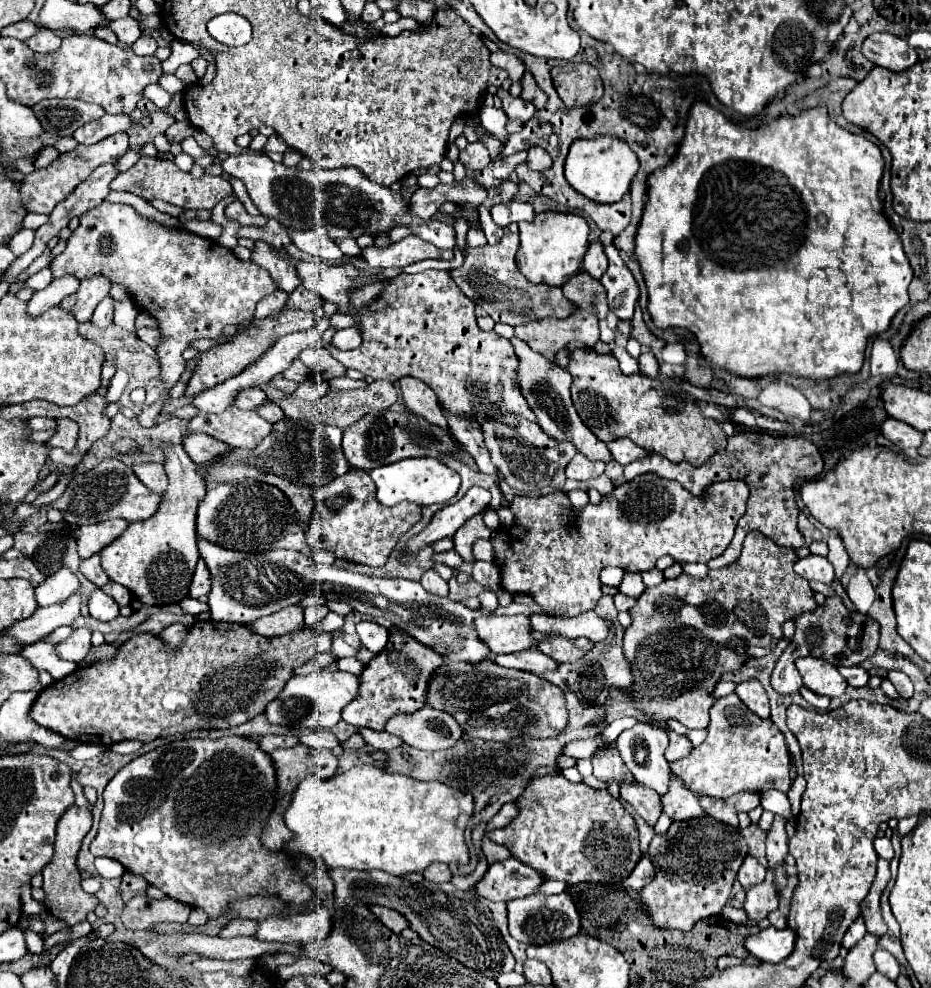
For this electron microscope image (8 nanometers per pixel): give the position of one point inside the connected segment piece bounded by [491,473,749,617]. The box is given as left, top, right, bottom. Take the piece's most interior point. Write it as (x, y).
(551, 553)

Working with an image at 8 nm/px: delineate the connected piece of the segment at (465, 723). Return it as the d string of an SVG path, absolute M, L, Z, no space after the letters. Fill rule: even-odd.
M483 659L477 665L471 665L467 661L449 661L435 669L427 685L427 705L451 713L451 717L459 721L465 735L475 735L487 741L509 741L513 737L553 737L563 731L567 723L565 697L557 685L547 683L543 677L533 673L499 667L493 659Z

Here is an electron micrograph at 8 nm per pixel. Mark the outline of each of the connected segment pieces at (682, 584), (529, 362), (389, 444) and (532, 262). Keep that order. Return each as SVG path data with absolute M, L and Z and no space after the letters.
M759 531L745 537L741 557L727 567L709 571L705 579L693 579L681 573L675 579L665 579L661 585L645 589L631 609L633 623L625 629L623 649L635 675L635 707L645 715L653 715L655 725L667 729L669 719L677 719L687 729L703 729L709 725L709 709L715 703L711 693L723 673L739 669L751 657L769 655L783 637L781 623L799 613L817 607L809 583L793 571L797 555L793 549L775 545Z
M513 337L511 345L519 357L519 367L515 371L517 383L519 383L519 391L523 393L523 397L527 399L531 411L537 417L537 425L551 437L559 439L559 441L573 441L577 451L587 455L589 459L601 459L601 461L611 461L611 453L607 449L607 445L603 441L599 441L581 421L581 417L577 415L573 403L571 403L571 395L569 395L569 387L571 387L571 375L567 369L557 367L555 363L547 361L543 355L535 353L525 341Z
M383 411L383 413L367 413L351 425L351 429L343 431L343 453L351 467L371 471L381 465L391 465L409 457L435 457L443 459L451 453L463 449L463 445L451 437L451 433L439 425L429 423L425 417L419 417L409 411Z
M543 211L535 215L533 223L519 223L521 245L517 251L517 267L531 283L543 283L551 287L561 287L583 267L583 257L587 253L589 227L581 215Z

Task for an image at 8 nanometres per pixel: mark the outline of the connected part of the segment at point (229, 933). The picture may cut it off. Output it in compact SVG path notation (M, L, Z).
M233 919L229 921L219 937L239 937L239 935L253 935L257 929L257 921L251 921L251 919Z

